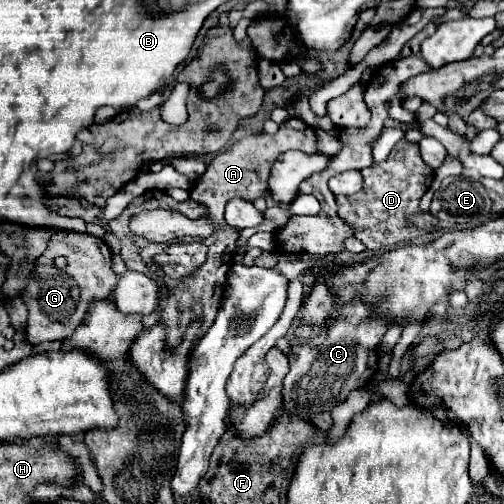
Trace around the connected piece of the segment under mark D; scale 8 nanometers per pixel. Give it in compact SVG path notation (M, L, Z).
M400 140L386 162L368 166L362 170L364 188L354 196L338 198L338 216L354 228L354 236L368 248L368 250L392 250L398 244L410 242L414 238L428 238L436 232L444 232L438 218L430 212L420 210L420 198L430 188L434 180L434 170L426 166L420 158L418 144L410 144Z

